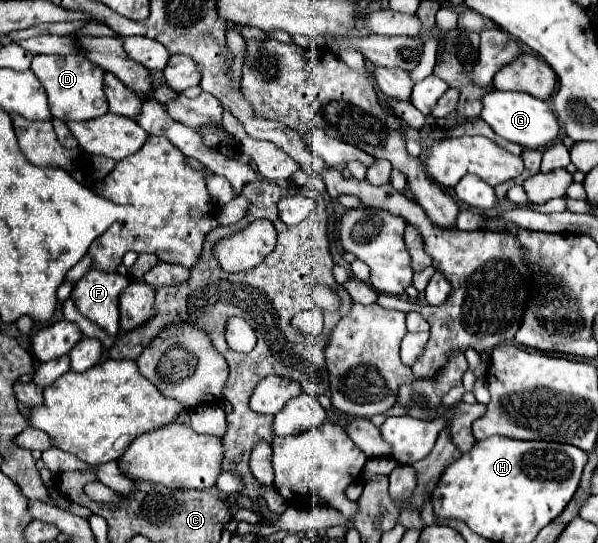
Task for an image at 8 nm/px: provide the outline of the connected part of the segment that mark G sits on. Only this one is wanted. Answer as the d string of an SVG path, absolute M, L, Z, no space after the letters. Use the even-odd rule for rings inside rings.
M491 91L483 95L483 111L479 115L499 137L519 143L527 149L547 147L559 135L559 123L547 101L529 93L517 91Z

